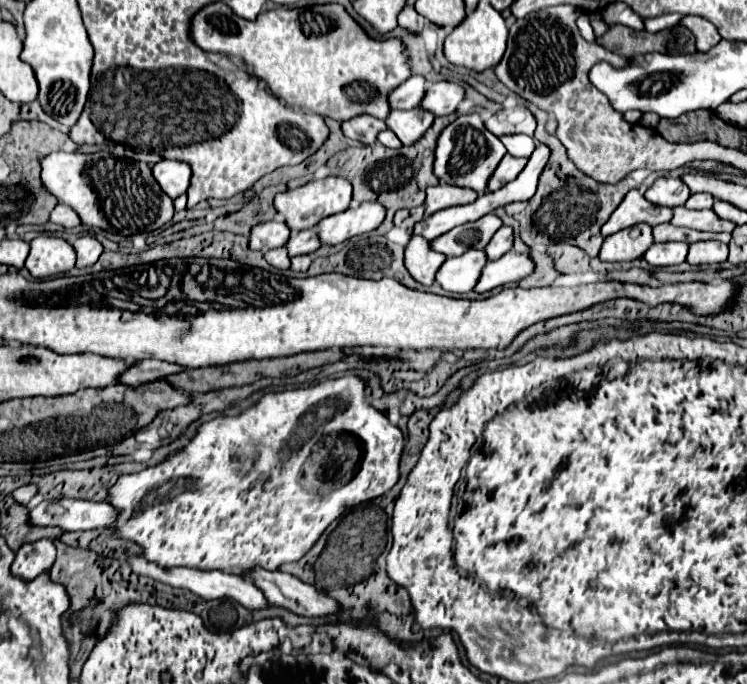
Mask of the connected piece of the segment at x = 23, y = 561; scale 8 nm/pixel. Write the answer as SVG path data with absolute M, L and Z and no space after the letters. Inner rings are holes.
M50 539L24 543L18 549L16 559L12 563L12 575L30 581L36 575L40 575L40 571L48 571L54 559L56 559L56 547Z

